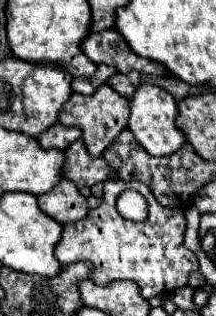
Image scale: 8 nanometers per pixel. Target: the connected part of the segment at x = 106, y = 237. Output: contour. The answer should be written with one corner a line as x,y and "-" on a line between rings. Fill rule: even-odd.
120,179
106,181
102,203
96,209
90,209
84,219
62,225
62,237
54,247
54,255
64,265
76,263
76,259
90,261
92,271
88,279
96,285
108,285
116,279
128,279
138,285
138,291
144,299
150,299
154,295
170,293
178,287
184,287
190,271
198,269
196,255
188,251
182,243
184,229
184,211
160,207
160,203
154,199
152,191
144,183
-
126,189
136,189
146,197
150,207
146,221
128,221
116,211
116,197

